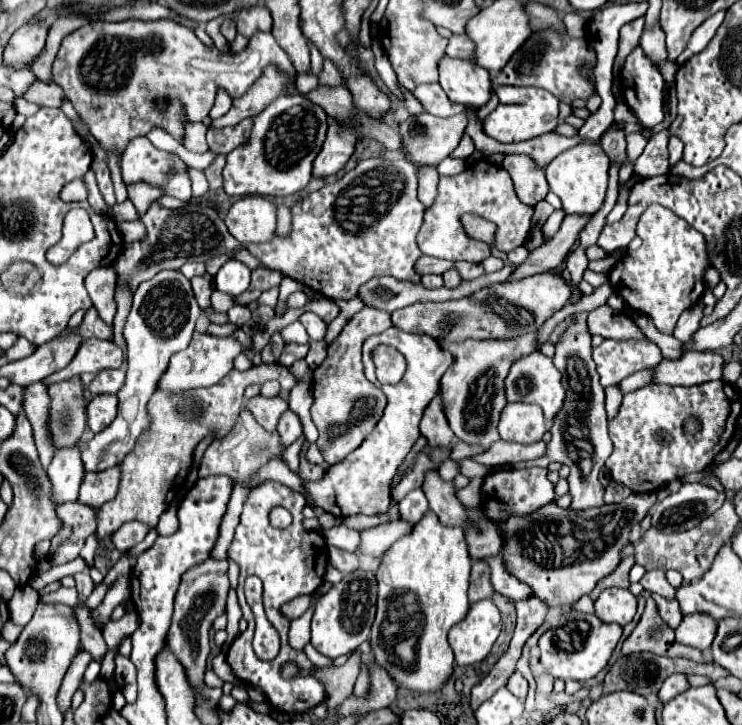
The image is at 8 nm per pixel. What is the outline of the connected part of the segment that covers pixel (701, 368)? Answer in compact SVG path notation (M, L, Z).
M686 352L680 360L662 360L654 366L654 382L694 386L710 380L722 380L724 358L718 352Z

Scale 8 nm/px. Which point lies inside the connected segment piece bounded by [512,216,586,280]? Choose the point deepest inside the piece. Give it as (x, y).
(552, 254)

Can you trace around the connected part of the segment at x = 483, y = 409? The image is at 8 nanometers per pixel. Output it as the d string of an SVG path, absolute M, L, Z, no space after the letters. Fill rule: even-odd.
M522 334L516 338L506 340L464 340L464 342L448 342L438 340L438 344L454 356L452 366L442 376L442 392L444 392L444 412L452 432L468 442L468 444L482 444L490 448L492 442L500 440L496 432L496 424L500 418L502 408L506 406L504 400L504 374L512 366L516 356L530 354L538 346L538 334Z

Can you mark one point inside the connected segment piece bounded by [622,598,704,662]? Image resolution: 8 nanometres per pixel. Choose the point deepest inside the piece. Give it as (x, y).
(651, 635)

